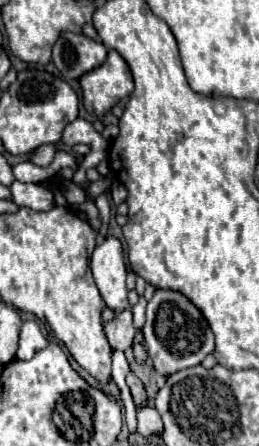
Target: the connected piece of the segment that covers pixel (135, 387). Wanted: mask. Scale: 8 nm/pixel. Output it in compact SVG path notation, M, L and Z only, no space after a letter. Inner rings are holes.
M128 373L128 375L126 375L126 385L130 387L130 393L132 393L136 411L138 411L140 407L146 405L146 391L144 391L144 385L142 385L142 381L140 381L134 373Z

